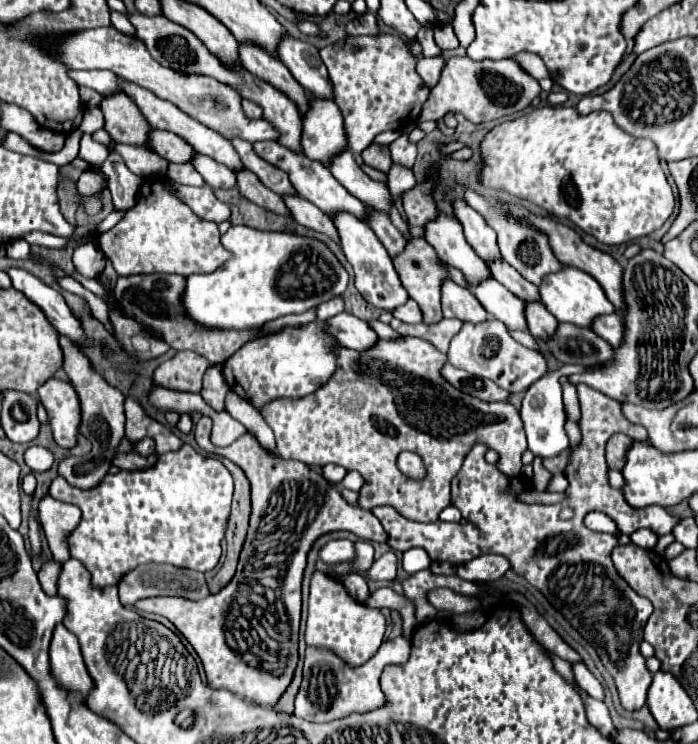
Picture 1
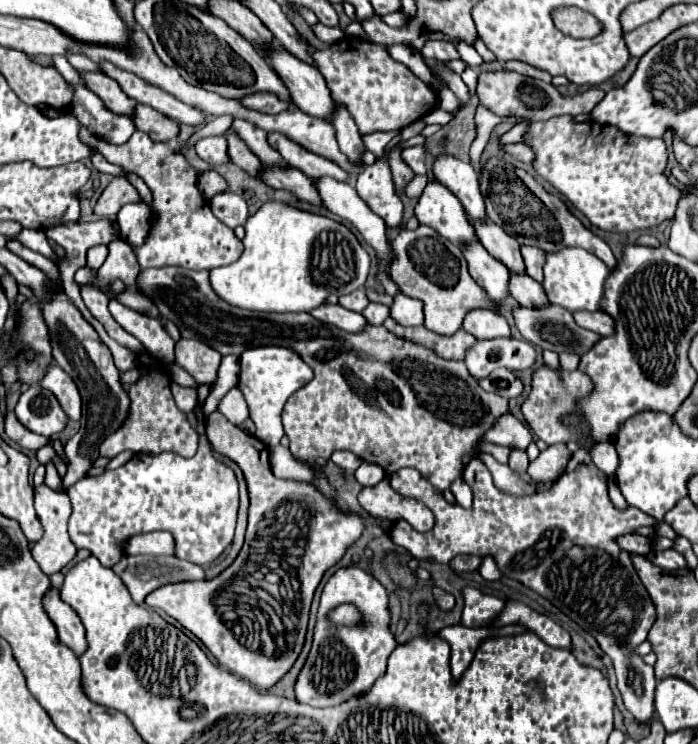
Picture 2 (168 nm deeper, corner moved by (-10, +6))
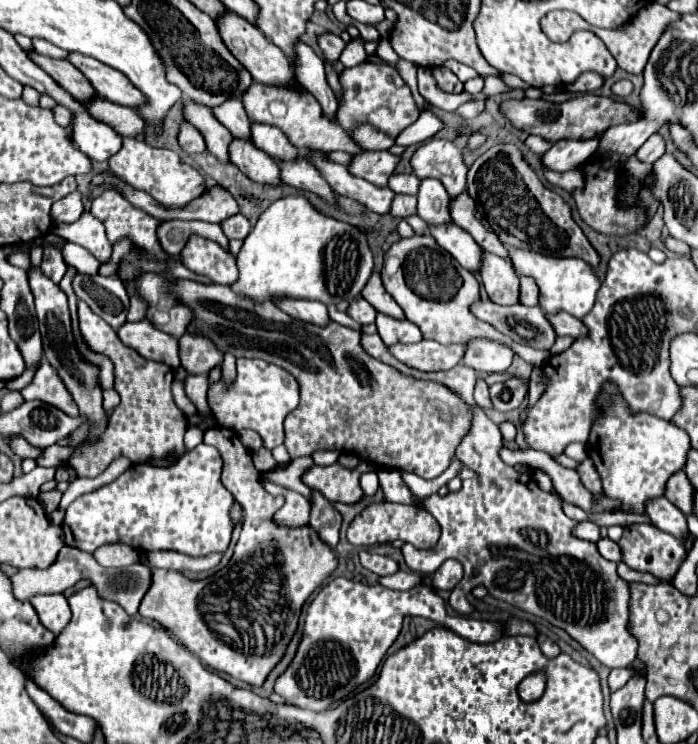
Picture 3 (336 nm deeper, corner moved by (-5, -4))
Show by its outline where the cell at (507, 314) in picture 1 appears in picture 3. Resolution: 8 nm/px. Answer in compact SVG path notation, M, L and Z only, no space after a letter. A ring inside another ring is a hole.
M445 224L445 226L433 226L431 236L437 240L437 244L447 250L463 268L467 268L473 274L479 274L479 268L483 266L483 250L479 244L459 226Z

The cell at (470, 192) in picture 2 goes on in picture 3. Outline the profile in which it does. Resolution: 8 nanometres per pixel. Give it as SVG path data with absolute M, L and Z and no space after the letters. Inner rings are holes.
M429 140L413 154L411 166L421 180L441 180L451 198L467 190L467 166L463 164L459 146L451 140Z

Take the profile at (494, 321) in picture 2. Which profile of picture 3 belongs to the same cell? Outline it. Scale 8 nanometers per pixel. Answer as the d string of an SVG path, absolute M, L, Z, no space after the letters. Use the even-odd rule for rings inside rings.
M489 338L469 340L467 354L463 356L463 364L475 368L481 374L505 372L511 366L511 360L513 360L513 350Z

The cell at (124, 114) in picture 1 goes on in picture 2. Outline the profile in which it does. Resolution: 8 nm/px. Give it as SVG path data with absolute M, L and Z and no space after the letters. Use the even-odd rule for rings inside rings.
M80 72L80 78L84 80L86 88L90 92L94 92L106 104L108 110L130 116L136 102L132 98L128 98L120 90L120 86L116 82L112 82L112 78L108 78L106 74L100 74L100 72Z

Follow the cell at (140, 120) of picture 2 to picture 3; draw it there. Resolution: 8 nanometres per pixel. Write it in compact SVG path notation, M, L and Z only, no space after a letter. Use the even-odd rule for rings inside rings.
M103 98L91 100L89 104L85 104L85 108L91 112L93 118L109 124L121 136L139 138L145 132L145 120L139 116L139 112L135 108L119 106L119 104L107 102Z

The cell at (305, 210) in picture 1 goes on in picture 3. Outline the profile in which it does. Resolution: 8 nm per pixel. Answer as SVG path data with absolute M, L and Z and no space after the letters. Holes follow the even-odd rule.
M233 140L231 142L231 162L251 180L259 184L281 184L279 164L267 156L265 152L257 150L247 140Z

